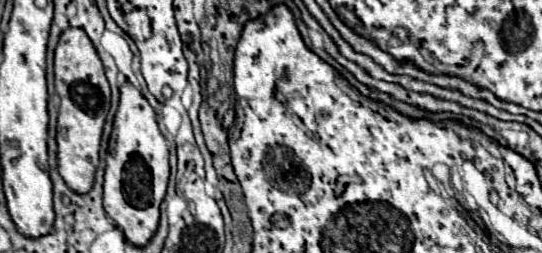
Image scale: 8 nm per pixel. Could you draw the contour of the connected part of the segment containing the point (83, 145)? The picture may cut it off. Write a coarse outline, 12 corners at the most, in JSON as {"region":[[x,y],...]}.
{"region":[[81,28],[55,48],[59,174],[95,182],[111,92]]}

